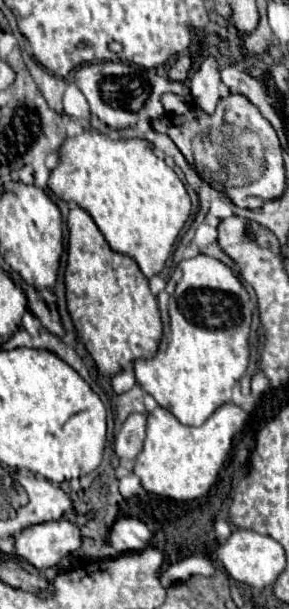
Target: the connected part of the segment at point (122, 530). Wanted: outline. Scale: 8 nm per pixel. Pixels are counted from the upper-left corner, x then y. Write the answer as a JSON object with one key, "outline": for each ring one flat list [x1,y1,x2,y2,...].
{"outline":[[121,517,113,523,111,531,109,531,109,545,117,551,117,553,137,553,149,547,153,539,151,529,135,519,135,517]]}

